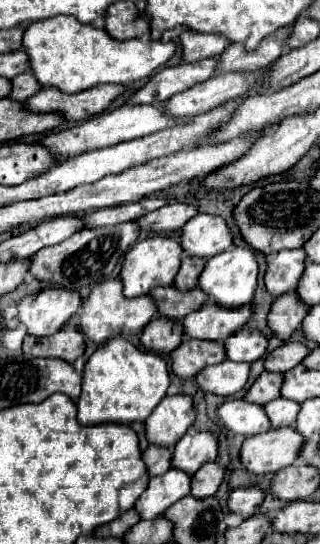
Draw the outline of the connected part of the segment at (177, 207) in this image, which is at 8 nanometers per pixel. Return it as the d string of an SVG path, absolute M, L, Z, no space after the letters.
M169 204L169 206L163 206L155 212L149 212L145 214L143 218L139 218L139 226L141 228L149 228L157 234L163 234L163 232L175 232L175 230L181 230L193 216L197 216L197 208L193 204Z

